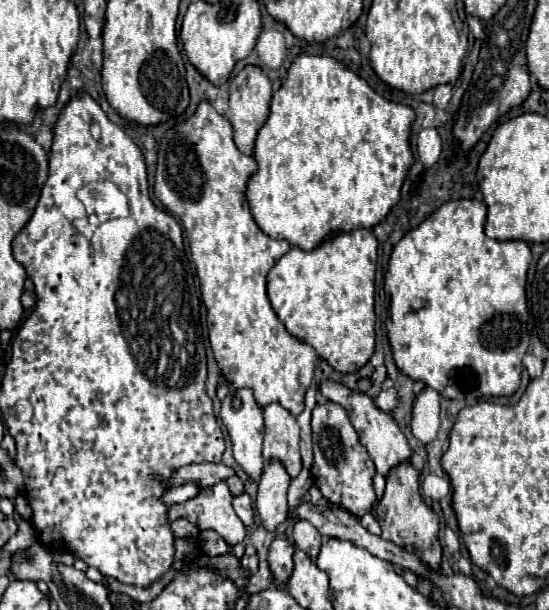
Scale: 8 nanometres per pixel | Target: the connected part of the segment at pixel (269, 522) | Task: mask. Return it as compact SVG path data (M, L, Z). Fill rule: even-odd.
M269 459L263 467L263 475L259 479L257 493L257 513L265 529L275 531L279 523L287 517L287 489L291 485L291 477L287 469L277 461Z

